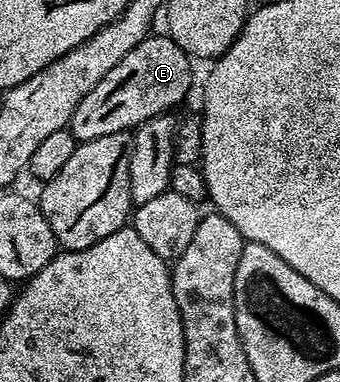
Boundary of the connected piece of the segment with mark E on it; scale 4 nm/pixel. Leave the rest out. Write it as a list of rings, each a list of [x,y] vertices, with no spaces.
[[[168,34],[146,36],[107,78],[75,106],[75,114],[69,119],[68,129],[79,142],[103,138],[103,134],[136,130],[147,118],[172,113],[176,104],[185,100],[189,83],[193,80],[191,57]]]

